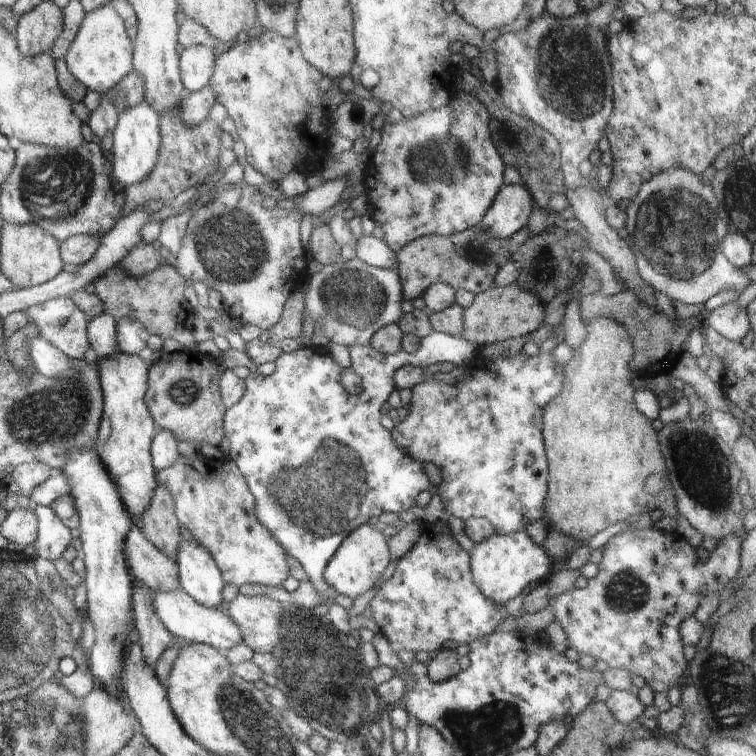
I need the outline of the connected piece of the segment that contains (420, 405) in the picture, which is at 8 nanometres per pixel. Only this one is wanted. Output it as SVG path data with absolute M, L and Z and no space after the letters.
M539 350L536 356L524 356L524 352L520 351L514 356L508 355L508 360L502 362L501 358L495 360L496 364L485 364L486 370L482 368L484 374L476 372L476 380L482 380L486 382L486 386L476 386L476 396L474 396L474 388L470 386L468 390L458 390L458 388L450 388L450 384L444 382L422 382L411 389L412 396L408 408L408 415L404 420L400 421L398 425L391 430L392 438L394 442L401 447L410 457L415 458L417 461L423 463L432 463L440 469L442 474L442 482L434 489L438 493L438 496L442 498L442 504L444 504L444 512L447 512L449 516L454 518L460 518L460 520L466 521L470 518L486 518L492 526L494 526L495 532L498 534L510 534L510 532L516 532L525 528L531 522L543 519L545 514L545 498L546 498L546 482L548 482L548 462L546 462L546 456L544 456L544 442L542 442L542 410L550 400L554 400L562 386L564 386L564 366L560 364L551 352L542 352Z

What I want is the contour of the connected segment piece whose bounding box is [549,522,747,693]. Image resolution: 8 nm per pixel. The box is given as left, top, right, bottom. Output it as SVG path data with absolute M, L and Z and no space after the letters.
M646 522L631 530L620 532L612 537L603 550L602 559L597 564L595 576L588 579L585 588L572 588L564 594L550 596L549 607L554 619L562 626L566 634L568 647L579 655L588 654L596 661L602 660L609 667L624 669L638 674L655 693L667 693L673 686L680 687L687 681L688 662L685 659L681 636L682 622L693 616L698 606L708 594L722 592L730 580L736 578L740 566L740 549L747 532L740 536L729 536L718 542L707 562L702 563L693 546L674 533L661 531Z

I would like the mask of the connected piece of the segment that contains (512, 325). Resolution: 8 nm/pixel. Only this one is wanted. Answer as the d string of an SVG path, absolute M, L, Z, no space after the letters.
M517 283L506 288L494 287L475 294L474 302L464 309L464 330L462 336L474 349L490 346L516 337L528 335L540 328L546 320L546 307L537 294L522 290Z

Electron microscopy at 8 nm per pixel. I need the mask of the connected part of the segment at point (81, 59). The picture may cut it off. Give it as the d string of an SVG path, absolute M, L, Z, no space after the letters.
M106 2L104 6L85 13L86 18L82 20L82 26L68 49L65 62L68 72L84 88L88 91L94 90L98 94L105 94L133 70L134 43L128 38L124 22L114 10L112 2Z

